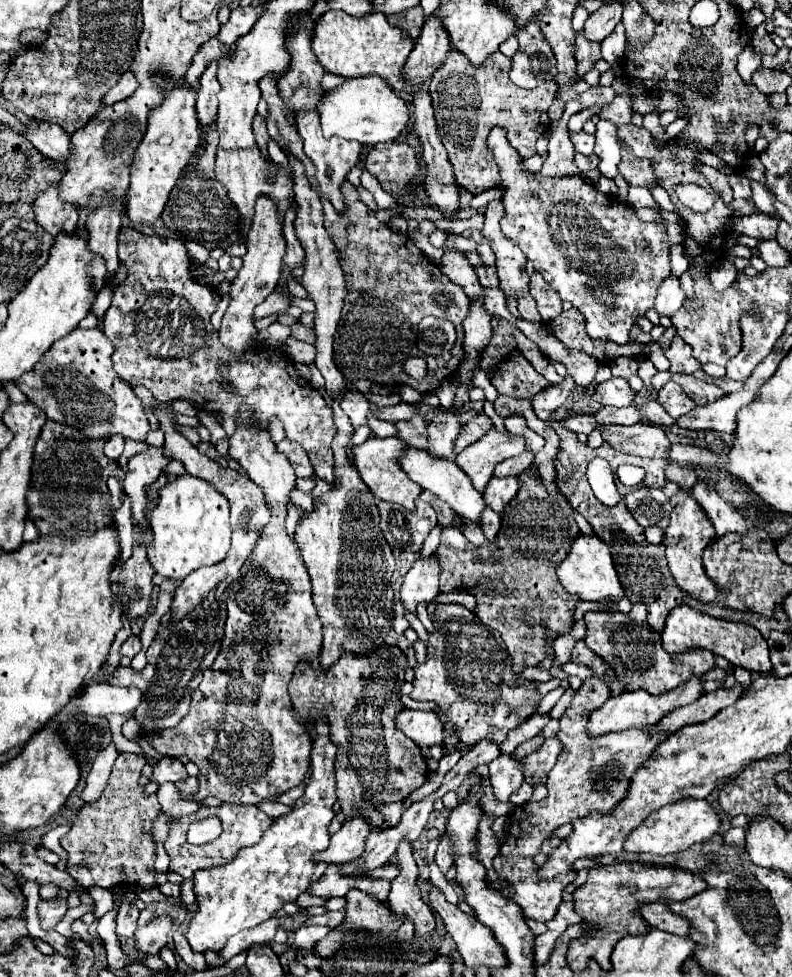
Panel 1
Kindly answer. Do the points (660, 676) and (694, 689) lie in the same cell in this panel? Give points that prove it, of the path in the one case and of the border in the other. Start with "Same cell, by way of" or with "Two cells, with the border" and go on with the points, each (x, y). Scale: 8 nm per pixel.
Two cells, with the border (625, 690), (635, 691), (643, 689), (657, 695), (679, 687), (682, 683), (687, 682), (688, 679), (693, 677), (703, 677)

